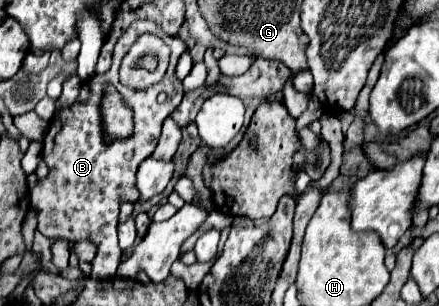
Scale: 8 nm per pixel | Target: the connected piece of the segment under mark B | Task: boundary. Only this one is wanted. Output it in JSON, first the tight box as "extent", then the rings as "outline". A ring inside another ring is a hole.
{"extent":[31,21,185,281],"outline":[[[135,21],[117,41],[111,69],[105,75],[95,75],[93,79],[83,83],[77,101],[69,109],[59,111],[57,117],[53,117],[51,127],[43,139],[43,161],[49,165],[49,175],[41,179],[37,187],[31,191],[31,207],[37,209],[37,219],[39,219],[37,231],[41,231],[51,239],[91,241],[93,245],[97,245],[97,255],[91,261],[91,275],[89,275],[93,281],[111,279],[121,263],[123,253],[117,245],[119,207],[125,201],[137,201],[139,191],[135,187],[135,171],[139,163],[153,153],[163,121],[183,99],[181,81],[175,77],[175,65],[183,51],[185,51],[185,43],[179,37],[171,37],[163,33],[151,21]],[[143,33],[153,33],[161,37],[173,49],[171,49],[171,63],[165,77],[157,85],[151,85],[149,89],[135,91],[119,83],[119,67],[129,47]],[[105,85],[113,85],[123,95],[123,99],[129,103],[133,111],[133,123],[135,123],[133,135],[127,139],[111,141],[109,149],[99,121],[99,101],[103,99]],[[161,91],[167,93],[165,103],[157,103],[157,95]]]}

